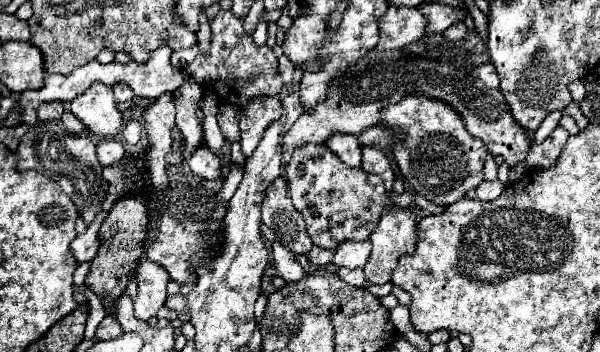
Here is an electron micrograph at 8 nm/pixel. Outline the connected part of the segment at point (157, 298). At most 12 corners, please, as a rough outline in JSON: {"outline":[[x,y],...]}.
{"outline":[[143,258],[137,266],[135,318],[165,304],[169,274]]}

